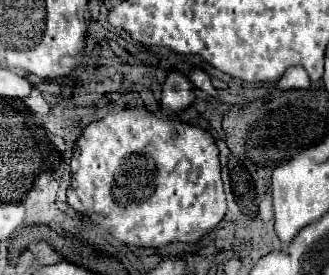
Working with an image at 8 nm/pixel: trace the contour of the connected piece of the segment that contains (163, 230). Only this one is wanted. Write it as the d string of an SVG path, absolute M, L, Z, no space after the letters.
M171 69L162 85L158 111L148 111L146 107L126 107L124 111L110 113L100 121L88 123L76 141L70 159L68 205L74 211L90 217L114 239L140 247L164 247L174 241L196 243L204 233L214 229L226 213L218 147L206 129L178 119L182 107L191 105L195 99L192 91L193 85L189 78Z

